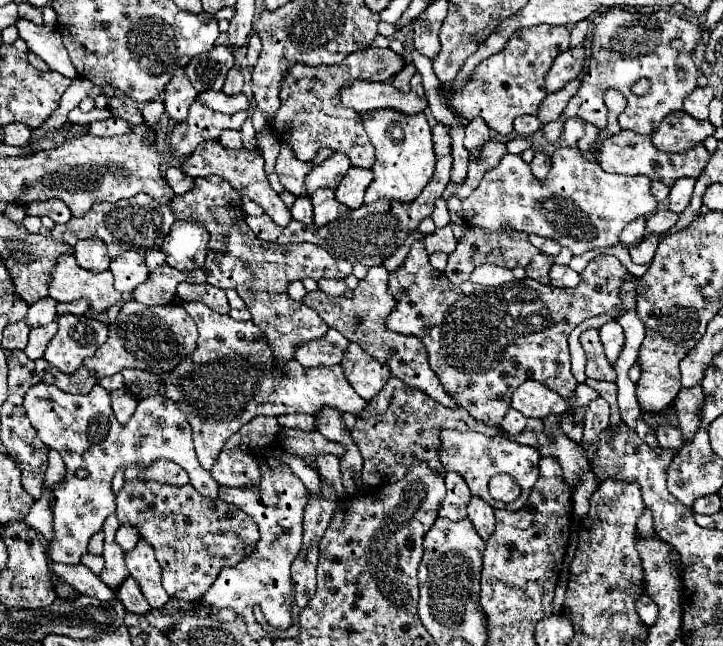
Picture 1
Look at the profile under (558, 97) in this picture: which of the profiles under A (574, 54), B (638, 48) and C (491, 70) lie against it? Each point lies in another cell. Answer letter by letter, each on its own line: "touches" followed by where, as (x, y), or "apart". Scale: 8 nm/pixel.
A: touches (563, 86)
B: touches (566, 103)
C: touches (540, 103)

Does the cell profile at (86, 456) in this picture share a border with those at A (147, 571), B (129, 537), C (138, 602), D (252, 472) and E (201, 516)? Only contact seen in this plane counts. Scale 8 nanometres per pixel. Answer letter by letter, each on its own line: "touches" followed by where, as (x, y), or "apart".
A: touches (125, 564)
B: touches (115, 540)
C: touches (121, 582)
D: touches (215, 478)
E: touches (201, 493)

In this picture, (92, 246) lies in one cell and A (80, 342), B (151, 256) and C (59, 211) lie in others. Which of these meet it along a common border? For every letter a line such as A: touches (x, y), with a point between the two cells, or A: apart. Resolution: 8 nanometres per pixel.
A: apart
B: apart
C: apart

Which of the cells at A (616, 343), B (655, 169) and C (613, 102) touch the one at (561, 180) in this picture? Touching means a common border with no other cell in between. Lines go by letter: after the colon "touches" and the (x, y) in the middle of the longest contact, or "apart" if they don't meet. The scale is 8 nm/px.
A: apart
B: touches (620, 173)
C: apart

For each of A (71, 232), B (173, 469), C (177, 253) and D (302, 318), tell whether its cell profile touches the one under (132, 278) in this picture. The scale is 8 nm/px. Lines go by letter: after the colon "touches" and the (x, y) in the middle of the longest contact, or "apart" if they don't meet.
A: touches (125, 251)
B: apart
C: apart
D: touches (142, 281)

